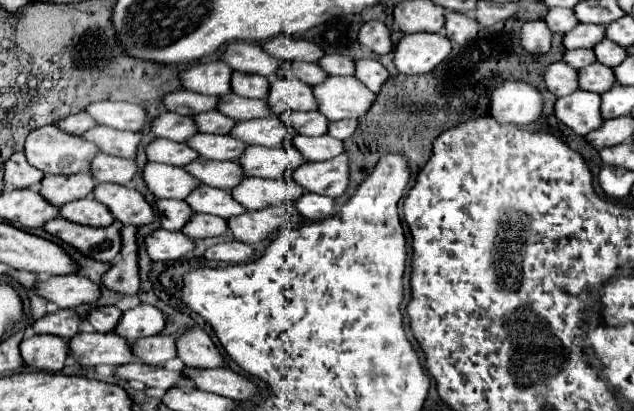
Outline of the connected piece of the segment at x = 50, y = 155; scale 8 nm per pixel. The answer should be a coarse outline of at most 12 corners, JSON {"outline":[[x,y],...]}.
{"outline":[[57,126],[33,130],[25,142],[31,166],[45,174],[91,168],[101,150]]}

